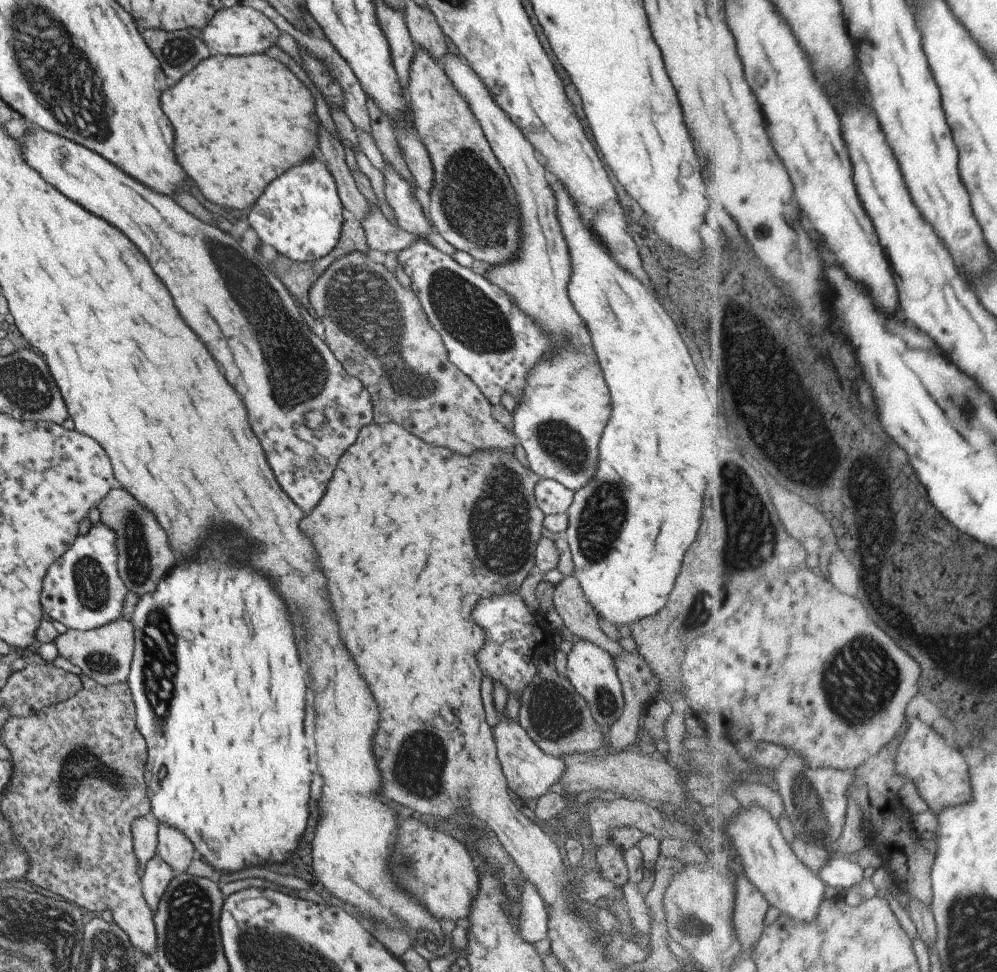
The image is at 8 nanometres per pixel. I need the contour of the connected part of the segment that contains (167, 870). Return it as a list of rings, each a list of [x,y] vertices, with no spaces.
[[[157,854],[145,865],[141,874],[141,888],[143,898],[153,915],[156,914],[160,900],[174,875],[173,870]]]

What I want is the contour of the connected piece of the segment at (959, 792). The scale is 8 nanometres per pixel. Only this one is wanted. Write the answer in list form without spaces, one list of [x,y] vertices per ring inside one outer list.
[[[919,717],[910,718],[907,726],[908,730],[906,730],[906,736],[904,736],[903,744],[899,750],[897,771],[901,775],[906,775],[907,778],[913,780],[921,796],[929,805],[930,810],[938,816],[948,807],[959,807],[960,805],[972,804],[972,802],[974,802],[973,778],[971,775],[972,766],[966,763],[959,748],[951,739],[942,738],[932,726],[928,726],[928,724]]]

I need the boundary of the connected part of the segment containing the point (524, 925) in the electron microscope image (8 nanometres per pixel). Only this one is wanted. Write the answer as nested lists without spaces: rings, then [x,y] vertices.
[[[528,882],[522,891],[521,910],[519,920],[522,940],[530,944],[544,940],[548,936],[548,913],[538,890]]]

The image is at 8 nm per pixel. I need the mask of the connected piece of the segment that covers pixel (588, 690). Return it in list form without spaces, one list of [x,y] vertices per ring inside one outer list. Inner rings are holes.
[[[572,639],[572,649],[567,654],[567,677],[575,691],[584,697],[591,710],[593,719],[609,729],[623,713],[625,698],[615,665],[615,658],[600,645],[588,639]]]

